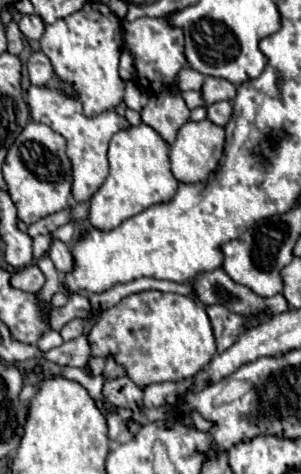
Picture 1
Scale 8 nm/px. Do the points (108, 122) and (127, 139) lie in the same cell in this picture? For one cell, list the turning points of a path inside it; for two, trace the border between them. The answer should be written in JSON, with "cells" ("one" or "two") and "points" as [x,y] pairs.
{"cells":"two","points":[[89,201],[108,177],[109,162],[107,153],[110,140],[114,137],[114,134],[122,130],[128,130],[131,125]]}

